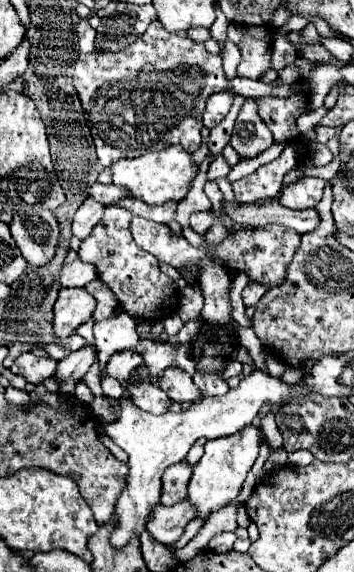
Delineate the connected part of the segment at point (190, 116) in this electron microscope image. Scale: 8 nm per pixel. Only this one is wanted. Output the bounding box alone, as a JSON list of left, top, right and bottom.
[73,20,311,166]

